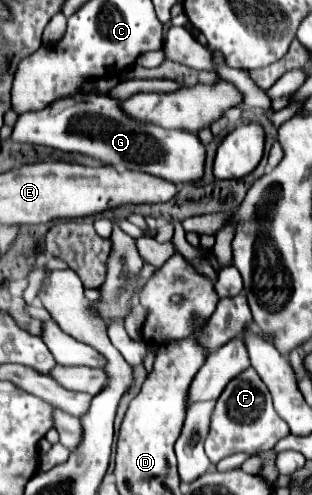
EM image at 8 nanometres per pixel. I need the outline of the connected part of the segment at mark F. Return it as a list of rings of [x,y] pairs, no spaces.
[[[248,368],[240,376],[236,376],[218,398],[216,408],[212,412],[210,432],[206,436],[204,450],[212,466],[216,466],[222,458],[230,454],[238,454],[238,452],[258,454],[258,452],[270,450],[284,436],[288,436],[288,424],[272,408],[270,392],[266,390],[256,370]]]

